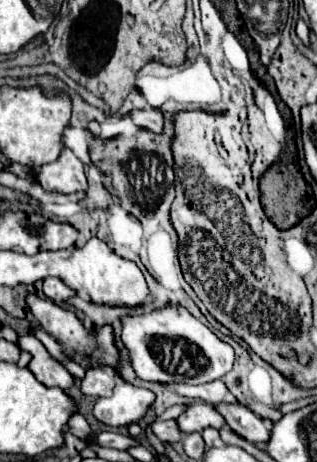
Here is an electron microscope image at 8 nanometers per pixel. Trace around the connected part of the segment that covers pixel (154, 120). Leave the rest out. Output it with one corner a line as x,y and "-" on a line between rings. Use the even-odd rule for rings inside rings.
131,110
129,116
137,126
153,130
153,132
161,132
161,112
159,110

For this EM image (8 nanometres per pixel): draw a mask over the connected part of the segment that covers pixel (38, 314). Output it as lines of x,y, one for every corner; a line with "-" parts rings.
27,292
25,296
25,304
31,312
31,316
37,320
37,324
49,334
53,336
61,348
63,348
63,354
81,364
85,370
87,368
103,368
103,366
109,366
113,370
119,370
119,348
115,344
115,334
113,334
113,326
111,324
105,324
105,326
97,326
97,328
85,328
85,324
77,318
77,314
69,308
63,308
63,306
57,306
53,300
47,300
47,298
39,298
35,292

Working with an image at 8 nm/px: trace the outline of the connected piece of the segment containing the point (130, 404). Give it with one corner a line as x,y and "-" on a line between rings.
117,384
111,398
99,398
93,414
97,420
109,426
129,426
139,422
149,406
155,402
155,394
133,384

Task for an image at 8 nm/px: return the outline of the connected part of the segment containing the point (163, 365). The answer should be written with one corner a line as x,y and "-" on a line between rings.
161,308
161,310
153,310
149,314
141,314
141,316
125,316
123,318
123,332
121,332
121,340
125,344
127,350
131,350
131,360
133,360
133,368
137,372
139,378
149,380
149,382
159,382
159,384
179,384
179,382
187,382
187,384
205,384
205,382
213,382
223,378
235,360
233,348
219,340
203,322
199,322
197,318
193,318
185,308

